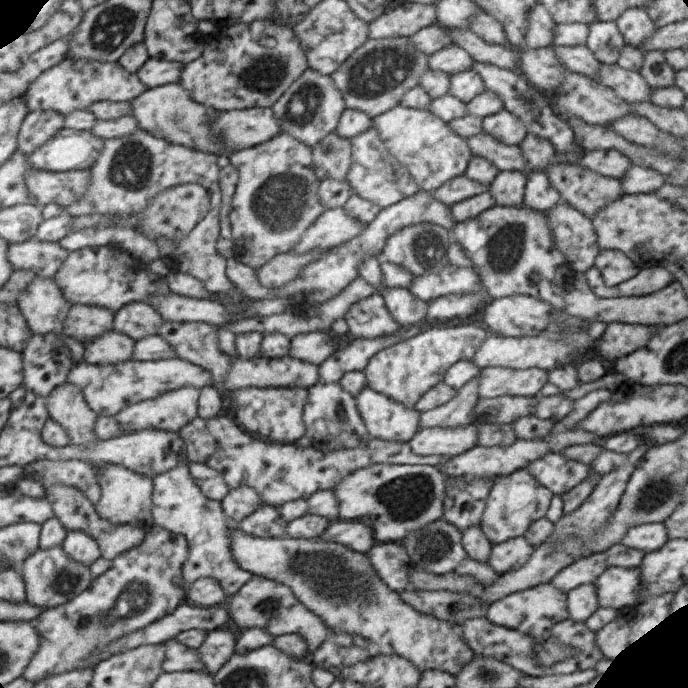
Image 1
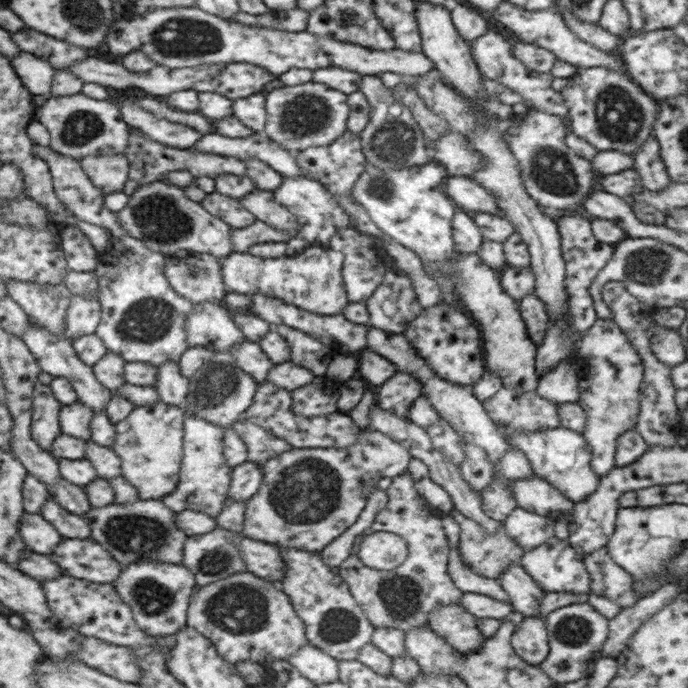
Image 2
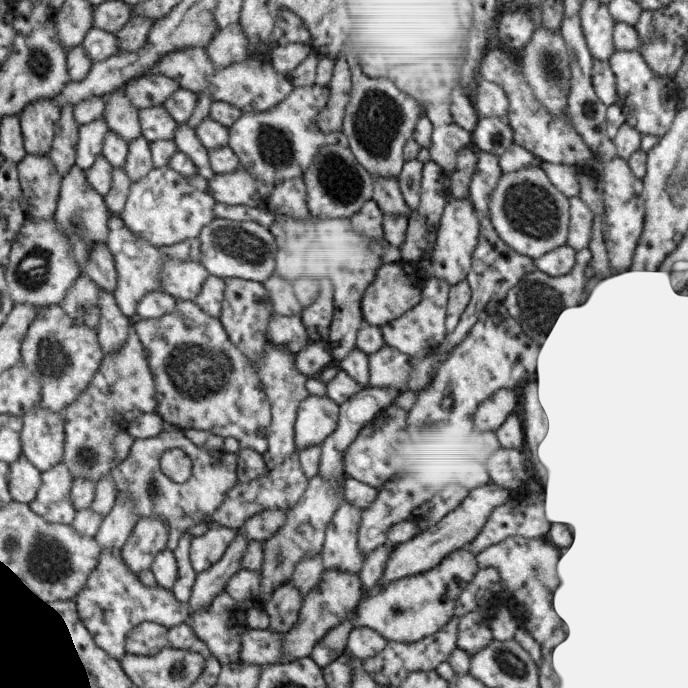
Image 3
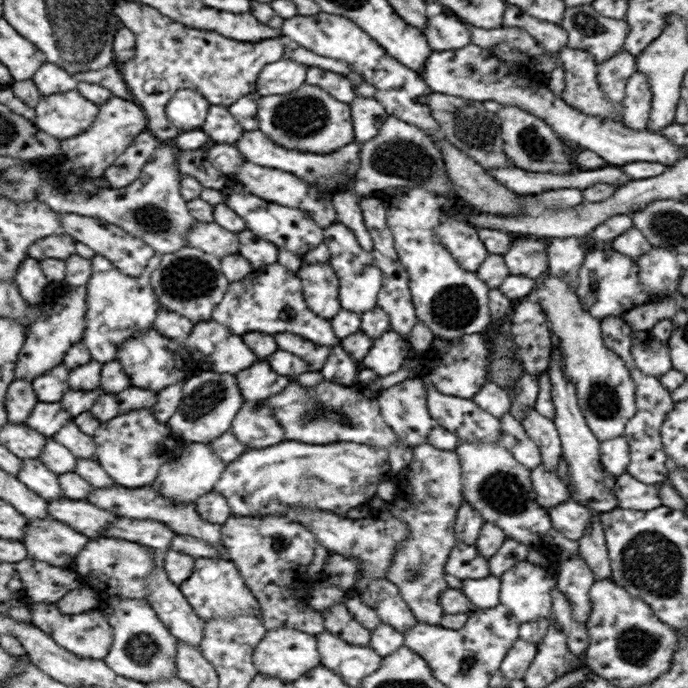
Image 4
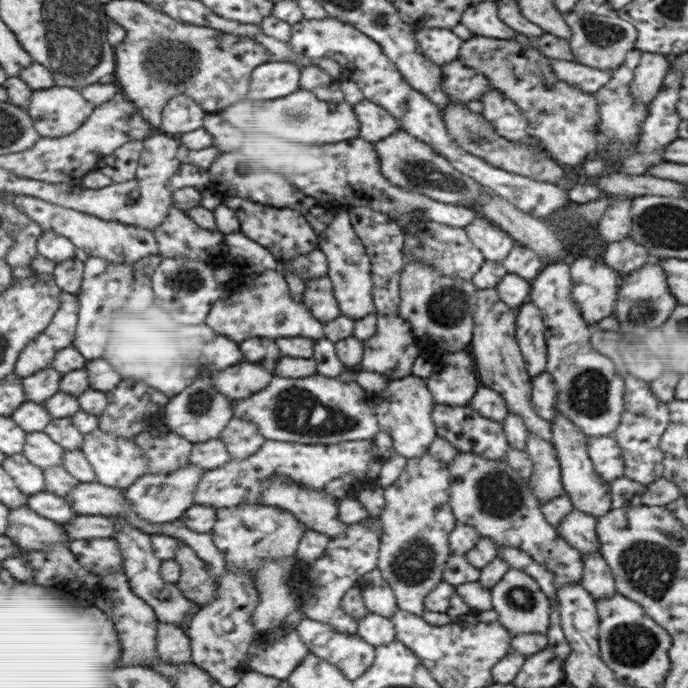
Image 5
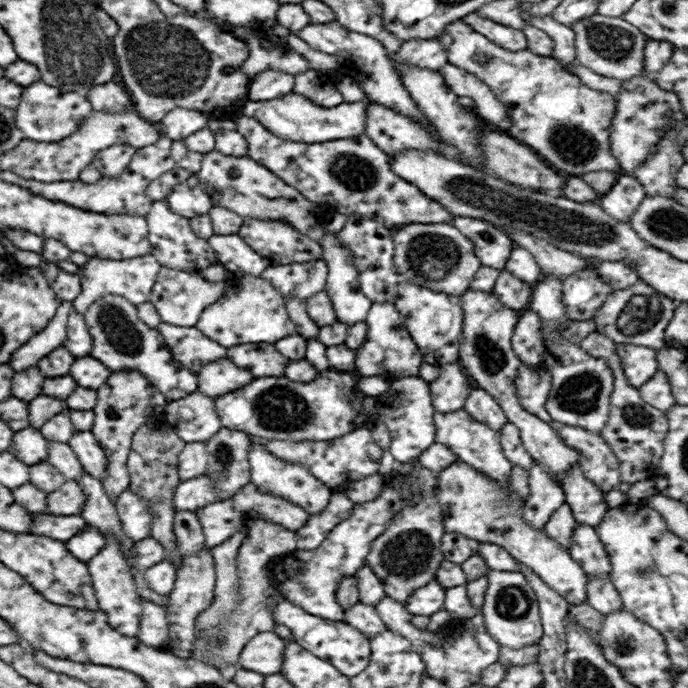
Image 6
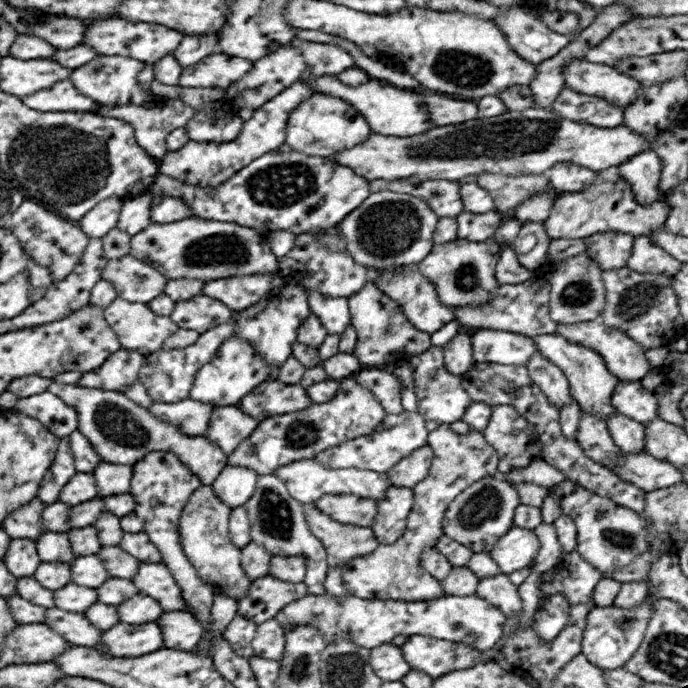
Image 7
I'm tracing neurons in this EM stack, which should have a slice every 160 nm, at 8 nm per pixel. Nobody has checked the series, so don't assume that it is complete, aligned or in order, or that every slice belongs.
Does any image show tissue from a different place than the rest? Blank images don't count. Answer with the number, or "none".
none

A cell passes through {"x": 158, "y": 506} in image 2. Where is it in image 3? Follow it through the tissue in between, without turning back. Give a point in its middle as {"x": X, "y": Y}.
{"x": 82, "y": 213}

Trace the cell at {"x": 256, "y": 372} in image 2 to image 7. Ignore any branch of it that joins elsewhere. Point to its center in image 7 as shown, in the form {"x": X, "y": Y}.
{"x": 191, "y": 416}

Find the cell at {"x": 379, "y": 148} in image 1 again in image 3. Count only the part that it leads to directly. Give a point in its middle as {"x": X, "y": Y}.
{"x": 138, "y": 265}

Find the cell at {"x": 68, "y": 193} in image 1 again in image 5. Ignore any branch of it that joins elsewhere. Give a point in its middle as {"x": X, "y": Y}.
{"x": 417, "y": 523}

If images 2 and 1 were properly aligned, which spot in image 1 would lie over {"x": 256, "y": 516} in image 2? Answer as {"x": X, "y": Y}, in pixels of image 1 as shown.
{"x": 311, "y": 154}

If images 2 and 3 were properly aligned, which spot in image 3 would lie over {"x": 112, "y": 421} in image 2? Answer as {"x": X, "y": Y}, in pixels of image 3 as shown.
{"x": 174, "y": 168}

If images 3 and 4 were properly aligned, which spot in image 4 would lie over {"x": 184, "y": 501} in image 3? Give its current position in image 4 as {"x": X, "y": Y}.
{"x": 416, "y": 556}

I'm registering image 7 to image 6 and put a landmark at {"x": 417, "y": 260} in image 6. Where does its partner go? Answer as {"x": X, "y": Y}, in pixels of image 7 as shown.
{"x": 375, "y": 237}

